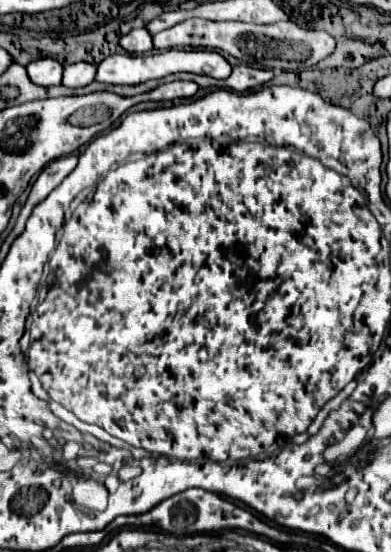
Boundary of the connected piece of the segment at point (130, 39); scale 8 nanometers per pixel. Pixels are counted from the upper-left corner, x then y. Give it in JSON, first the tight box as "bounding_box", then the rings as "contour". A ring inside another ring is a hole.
{"bounding_box":[121,27,153,53],"contour":[[[143,27],[143,29],[133,29],[131,33],[121,37],[121,47],[129,53],[147,53],[153,51],[153,35]]]}

